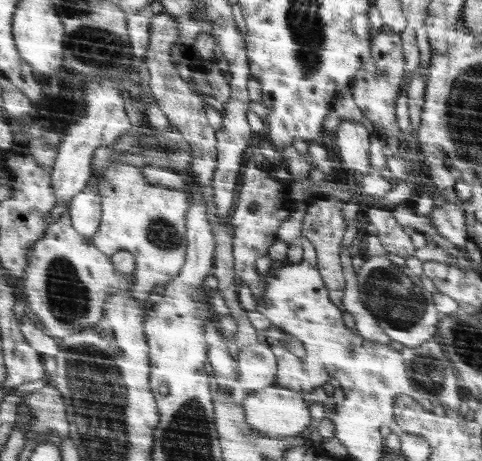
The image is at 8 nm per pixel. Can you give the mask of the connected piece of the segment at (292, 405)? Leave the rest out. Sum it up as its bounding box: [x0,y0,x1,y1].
[243,386,312,437]

